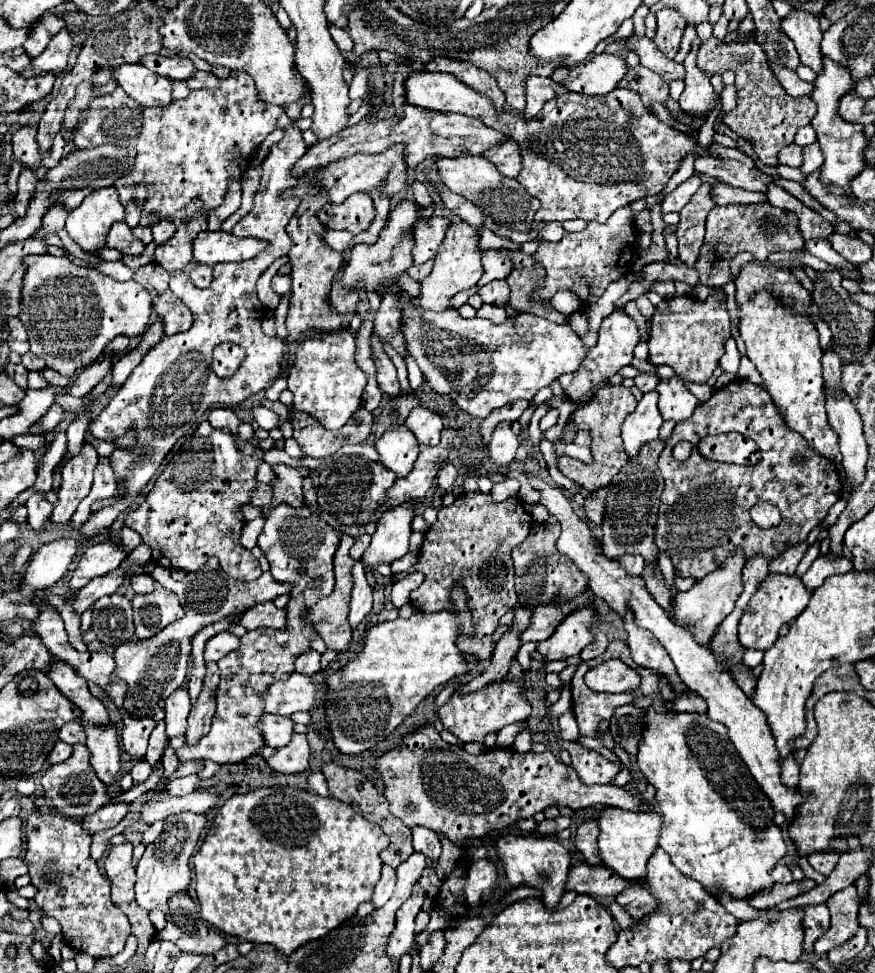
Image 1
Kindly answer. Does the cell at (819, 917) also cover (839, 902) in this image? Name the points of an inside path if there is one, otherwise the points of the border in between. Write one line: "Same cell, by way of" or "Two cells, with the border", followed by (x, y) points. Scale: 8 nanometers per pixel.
Two cells, with the border (814, 951), (814, 945), (817, 943), (817, 940), (830, 928), (830, 912), (826, 903)

